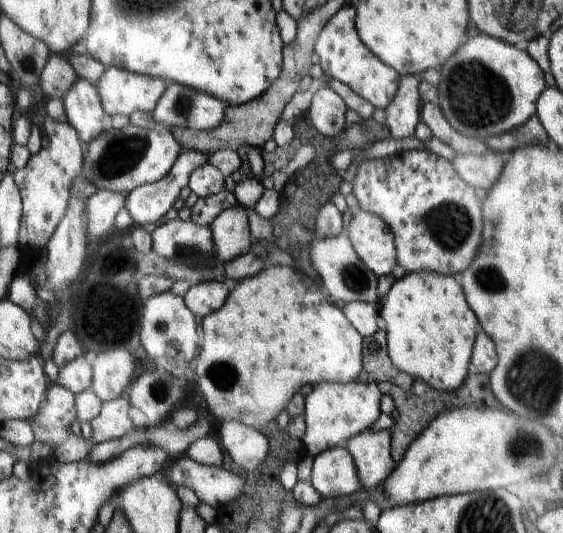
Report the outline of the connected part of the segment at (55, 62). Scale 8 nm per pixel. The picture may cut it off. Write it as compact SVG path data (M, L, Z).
M54 54L50 56L49 63L41 73L40 85L46 98L63 99L64 94L74 86L77 78L68 59L60 54Z

